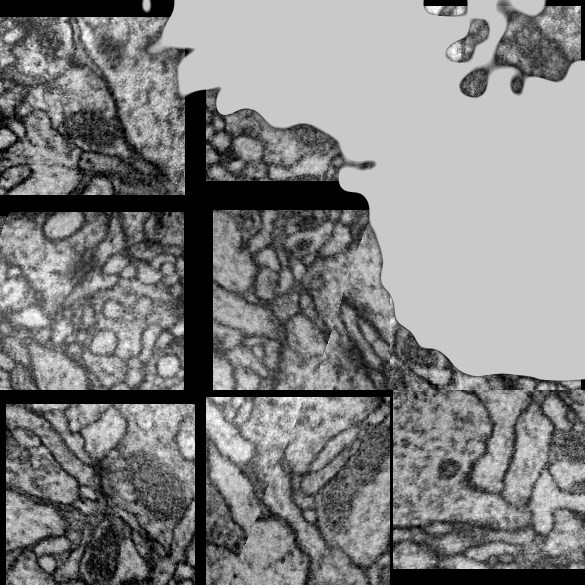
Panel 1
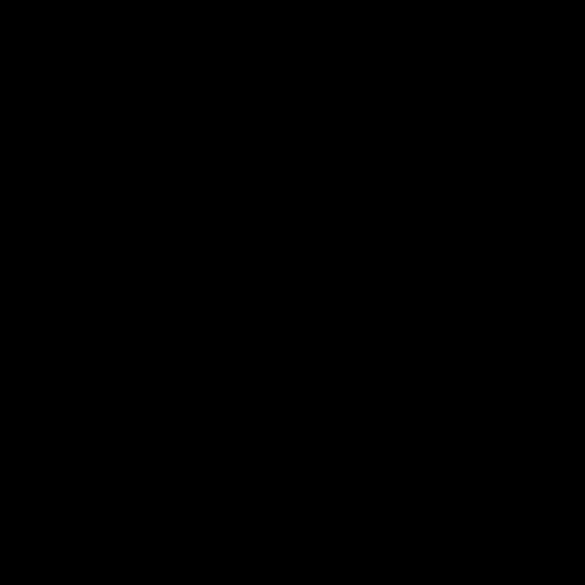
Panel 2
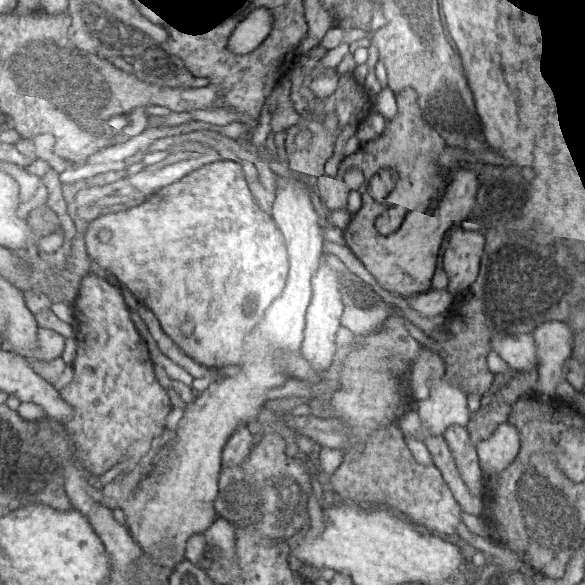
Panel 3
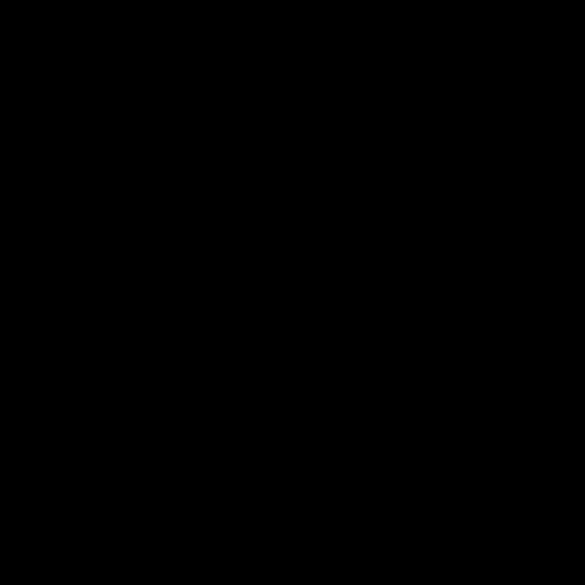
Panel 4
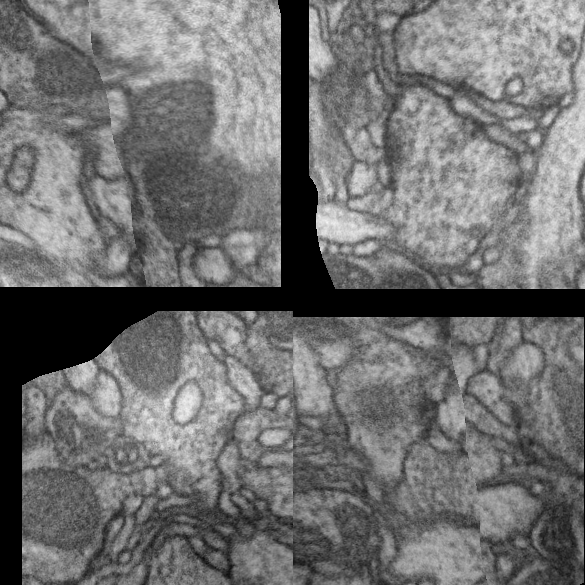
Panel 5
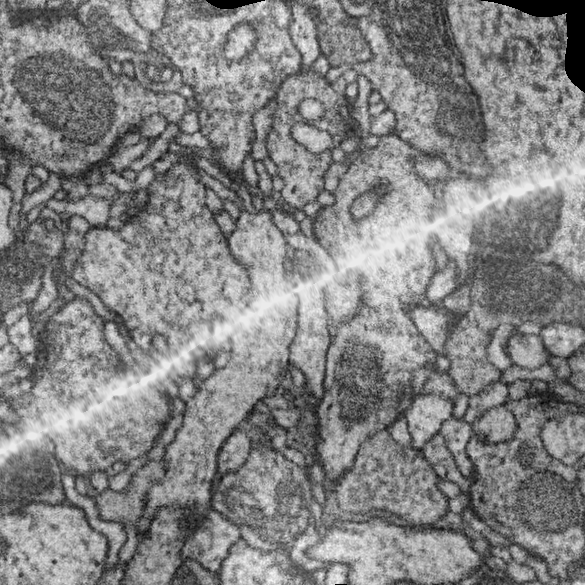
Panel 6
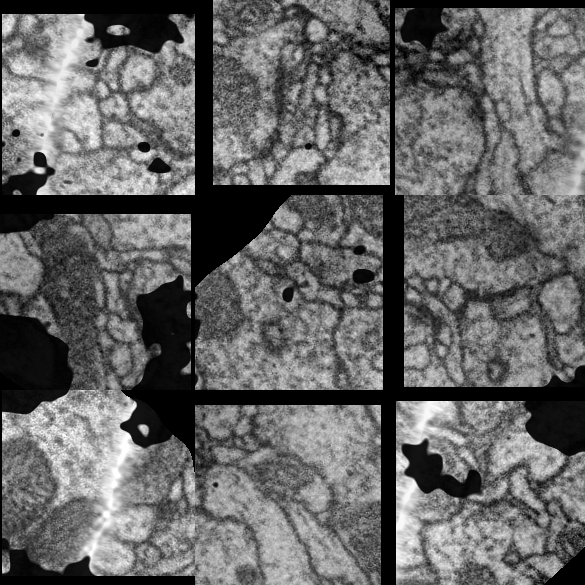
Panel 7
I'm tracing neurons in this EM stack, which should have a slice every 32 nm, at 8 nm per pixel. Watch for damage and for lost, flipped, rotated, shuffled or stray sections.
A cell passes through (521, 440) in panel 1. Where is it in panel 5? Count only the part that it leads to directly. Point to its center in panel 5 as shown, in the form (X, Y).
(314, 394)

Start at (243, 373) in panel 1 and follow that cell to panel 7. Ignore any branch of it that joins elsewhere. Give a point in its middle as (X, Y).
(121, 361)

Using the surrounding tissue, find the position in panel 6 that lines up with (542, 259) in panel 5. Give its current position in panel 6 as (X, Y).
(163, 505)

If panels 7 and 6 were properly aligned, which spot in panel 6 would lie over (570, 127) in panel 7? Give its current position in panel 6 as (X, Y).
(221, 494)

